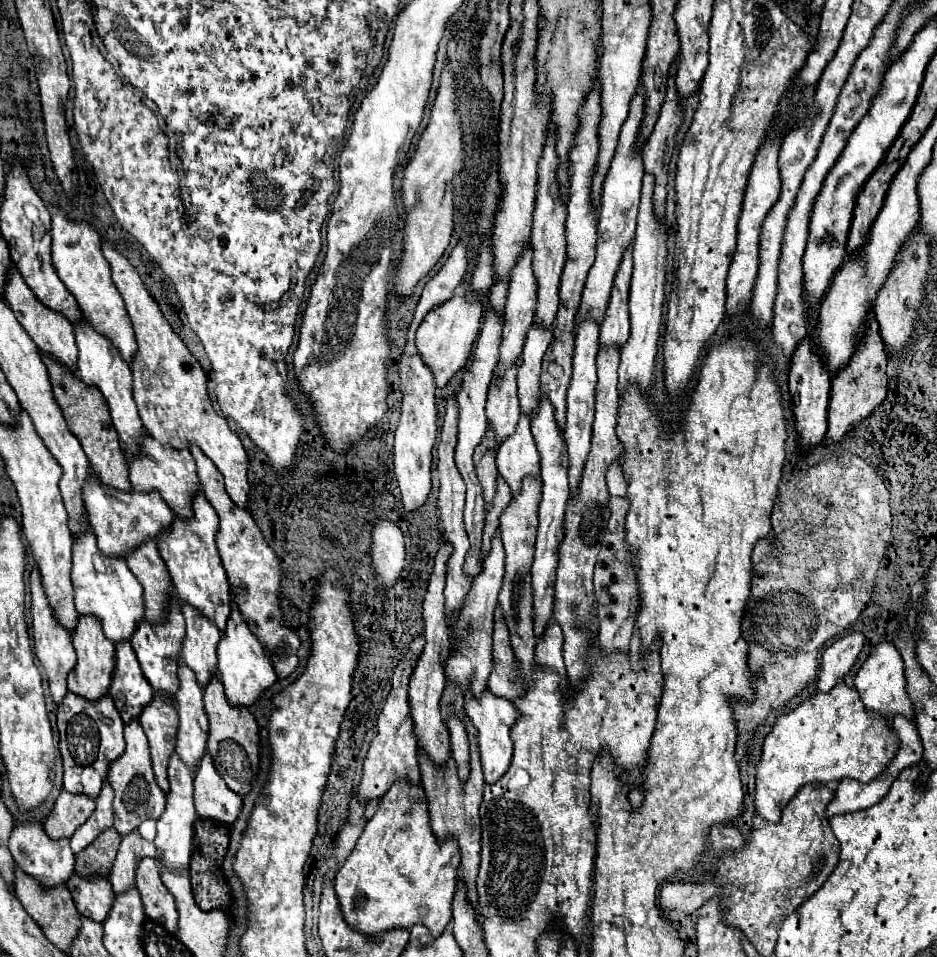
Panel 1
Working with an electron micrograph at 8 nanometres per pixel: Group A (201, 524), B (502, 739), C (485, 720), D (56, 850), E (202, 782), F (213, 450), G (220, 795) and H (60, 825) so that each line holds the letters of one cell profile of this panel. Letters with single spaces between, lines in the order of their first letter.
A
B C
D
E G
F
H

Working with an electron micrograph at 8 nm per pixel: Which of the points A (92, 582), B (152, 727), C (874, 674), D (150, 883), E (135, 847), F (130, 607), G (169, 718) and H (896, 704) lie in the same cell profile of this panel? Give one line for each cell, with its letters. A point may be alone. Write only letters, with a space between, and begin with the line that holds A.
A F
B G
C H
D
E

